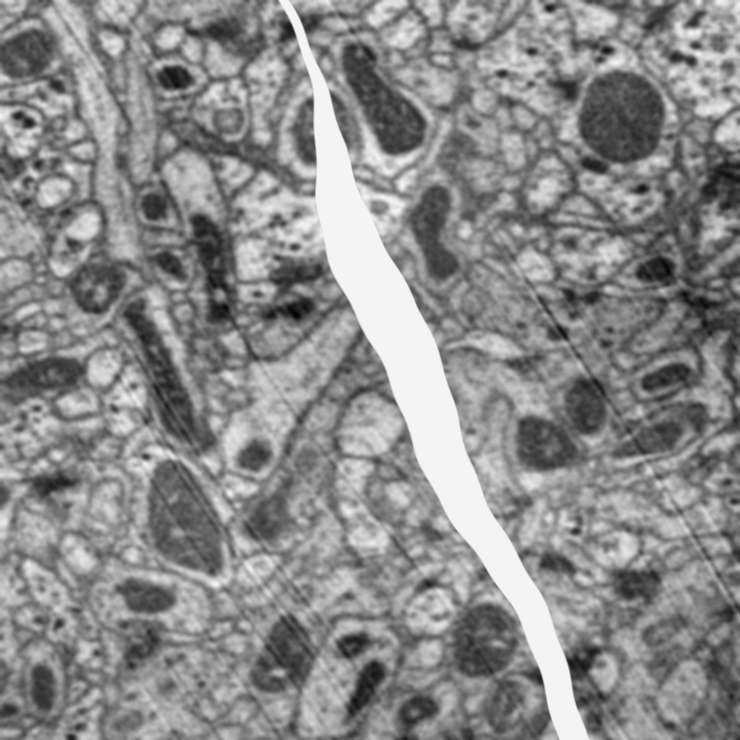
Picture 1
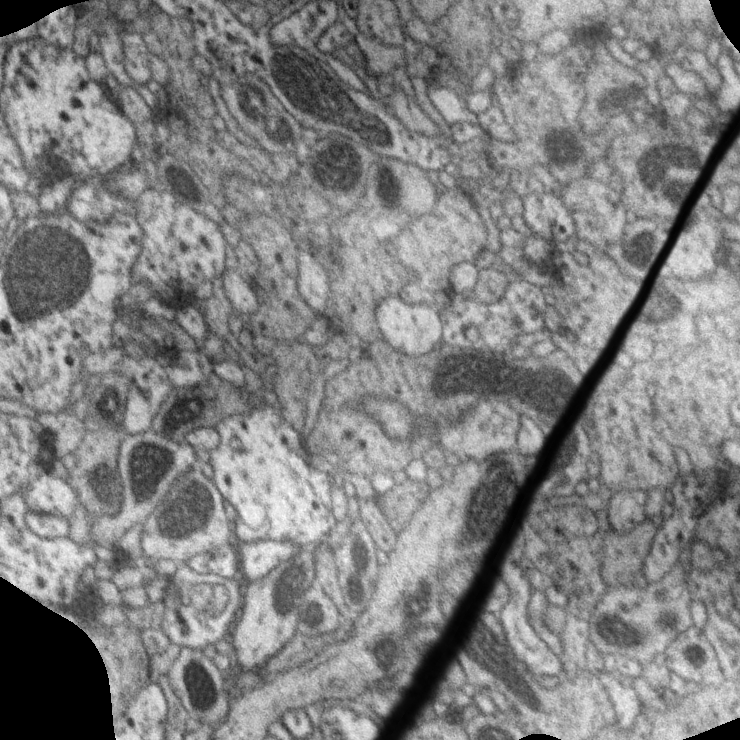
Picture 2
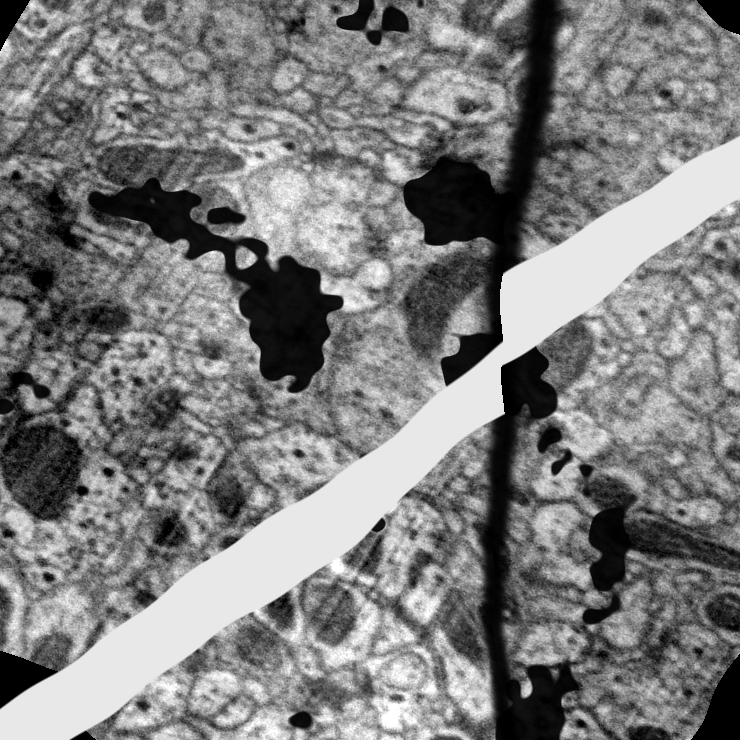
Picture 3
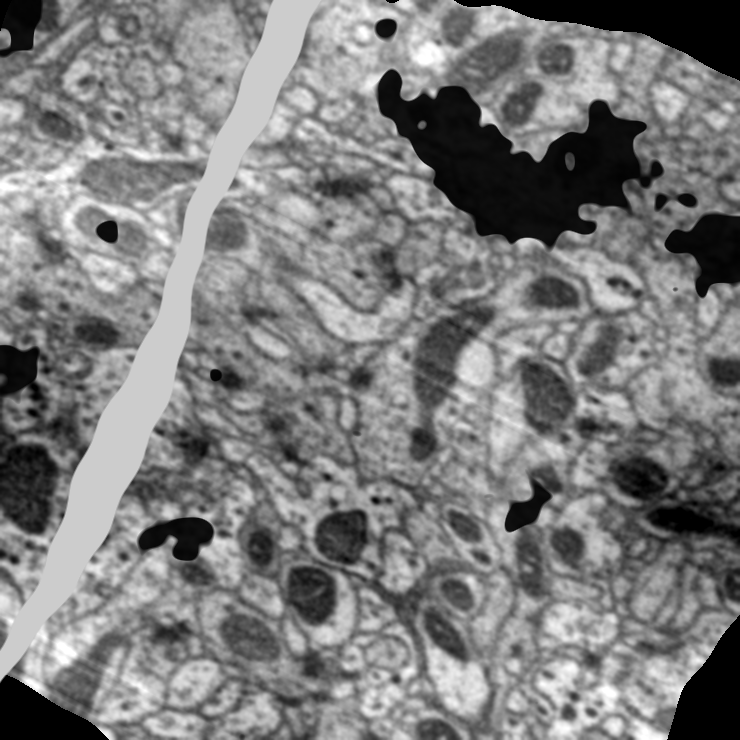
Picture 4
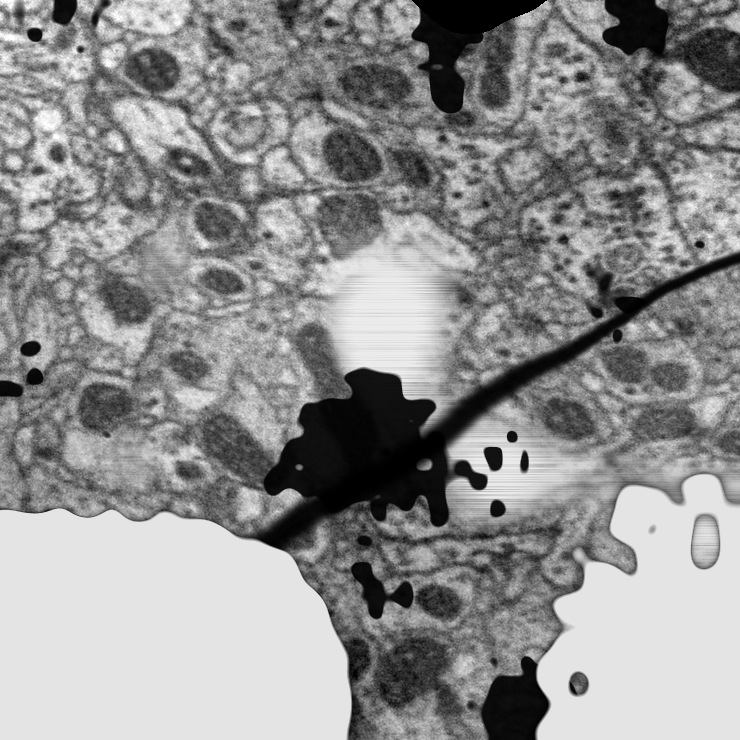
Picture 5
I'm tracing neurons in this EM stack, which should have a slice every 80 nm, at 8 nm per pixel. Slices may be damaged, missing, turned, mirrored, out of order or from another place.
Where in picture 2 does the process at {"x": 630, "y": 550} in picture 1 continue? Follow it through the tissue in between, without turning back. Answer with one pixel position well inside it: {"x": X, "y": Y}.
{"x": 451, "y": 105}

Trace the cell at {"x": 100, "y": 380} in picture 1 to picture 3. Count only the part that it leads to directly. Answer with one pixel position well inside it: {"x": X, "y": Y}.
{"x": 554, "y": 558}

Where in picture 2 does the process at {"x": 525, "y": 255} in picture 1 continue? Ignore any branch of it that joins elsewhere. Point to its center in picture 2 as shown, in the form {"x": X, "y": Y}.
{"x": 239, "y": 292}

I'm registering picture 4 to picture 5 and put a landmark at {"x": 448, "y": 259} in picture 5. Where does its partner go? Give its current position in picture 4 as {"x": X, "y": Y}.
{"x": 273, "y": 469}

